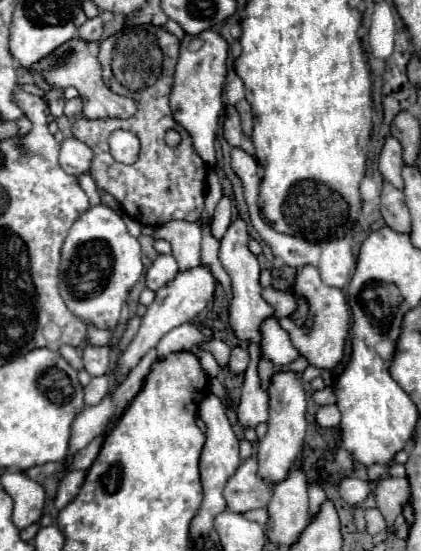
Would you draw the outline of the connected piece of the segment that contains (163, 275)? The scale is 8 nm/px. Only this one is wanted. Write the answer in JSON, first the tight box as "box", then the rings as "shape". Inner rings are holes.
{"box":[146,254,178,292],"shape":[[[160,254],[146,272],[146,288],[156,292],[168,280],[172,280],[176,272],[178,272],[178,264],[176,264],[174,256],[172,254]]]}

